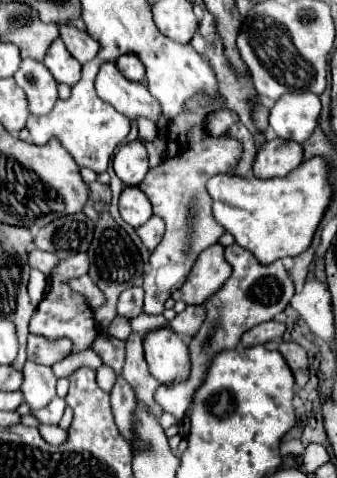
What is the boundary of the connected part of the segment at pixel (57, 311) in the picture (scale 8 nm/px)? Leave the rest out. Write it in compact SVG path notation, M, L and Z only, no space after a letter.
M77 253L77 255L71 255L67 259L61 259L59 265L49 273L51 275L51 289L45 295L45 299L37 305L37 309L35 309L35 313L31 317L31 323L29 323L29 331L33 335L45 337L47 341L69 339L73 343L71 355L77 353L77 351L89 349L95 343L95 339L99 337L99 327L97 327L93 309L89 307L87 299L81 293L73 291L71 285L69 285L71 279L77 279L77 277L85 275L87 271L89 271L89 257L87 257L87 253Z

